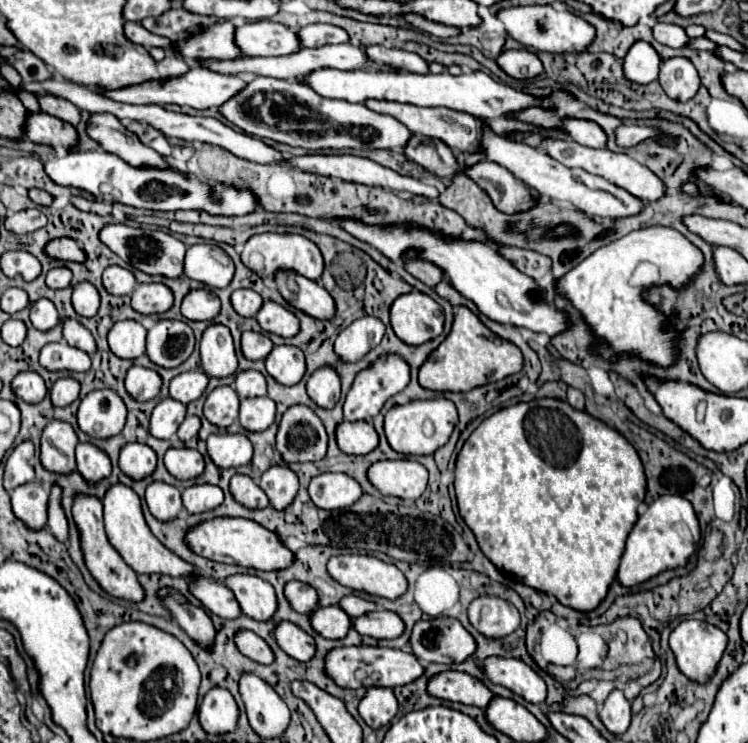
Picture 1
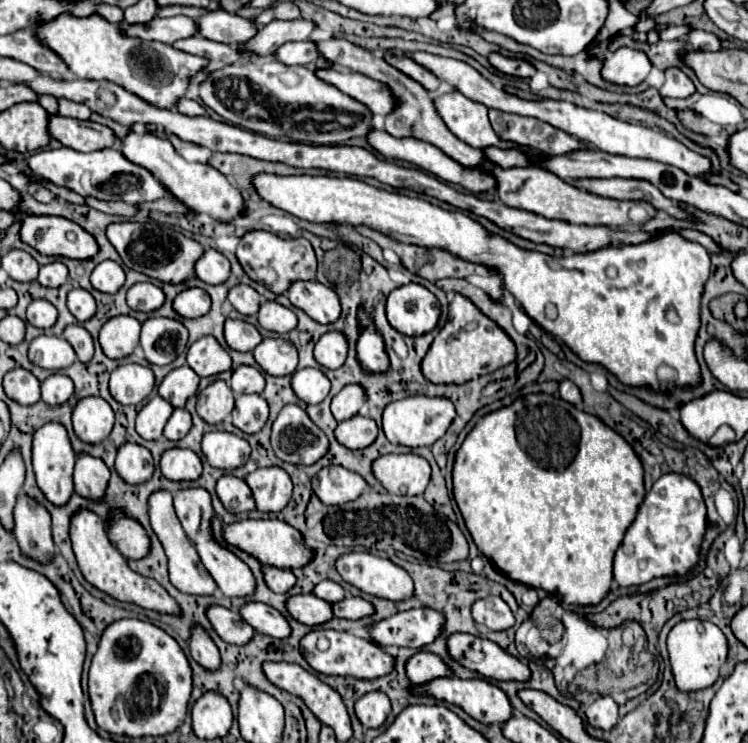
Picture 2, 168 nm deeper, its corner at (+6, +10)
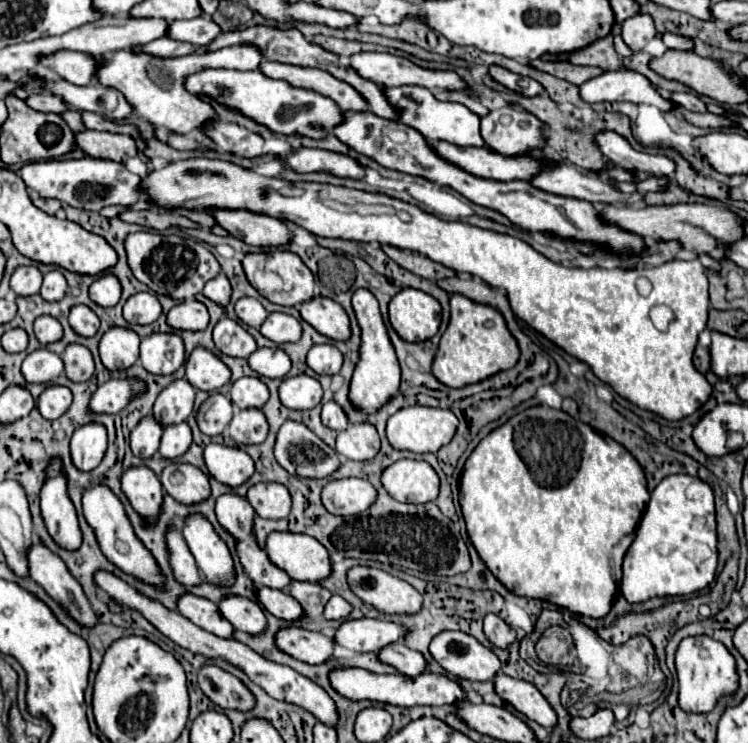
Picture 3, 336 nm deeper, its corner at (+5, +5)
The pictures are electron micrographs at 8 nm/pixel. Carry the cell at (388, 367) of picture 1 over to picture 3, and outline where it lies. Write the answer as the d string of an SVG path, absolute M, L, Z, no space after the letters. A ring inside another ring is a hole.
M329 400L327 404L323 404L323 412L321 412L321 420L325 426L333 428L333 430L345 430L349 426L349 418L345 414L345 410L335 402Z

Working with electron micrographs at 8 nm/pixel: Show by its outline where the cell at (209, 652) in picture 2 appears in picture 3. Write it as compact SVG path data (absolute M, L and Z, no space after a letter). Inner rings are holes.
M205 664L199 670L199 686L221 708L247 712L255 704L253 694L247 690L247 686L239 678L235 678L233 674L213 664Z

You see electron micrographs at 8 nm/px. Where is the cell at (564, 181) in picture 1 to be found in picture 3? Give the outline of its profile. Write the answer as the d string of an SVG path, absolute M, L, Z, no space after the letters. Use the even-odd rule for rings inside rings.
M421 86L385 88L385 94L387 100L399 110L401 122L419 130L427 138L427 142L445 140L455 146L485 146L485 140L481 138L481 118L467 106L459 102L441 102L427 88Z

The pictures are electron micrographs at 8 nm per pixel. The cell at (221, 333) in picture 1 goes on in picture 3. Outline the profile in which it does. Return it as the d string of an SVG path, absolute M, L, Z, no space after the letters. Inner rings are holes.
M197 346L191 352L191 358L187 358L185 370L187 370L187 380L195 388L205 392L213 392L221 388L231 378L231 370L227 368L227 364L223 364L213 352L209 352L203 346Z

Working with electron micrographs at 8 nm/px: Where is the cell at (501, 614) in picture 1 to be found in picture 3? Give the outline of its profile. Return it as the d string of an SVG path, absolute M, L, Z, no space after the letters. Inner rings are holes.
M487 614L483 618L483 630L485 636L497 646L497 648L507 648L515 640L515 630L505 624L503 618L497 614Z

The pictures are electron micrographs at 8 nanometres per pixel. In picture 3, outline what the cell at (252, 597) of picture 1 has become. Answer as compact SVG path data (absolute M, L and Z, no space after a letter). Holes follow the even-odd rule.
M193 512L183 518L181 532L205 580L221 588L233 586L235 584L233 556L227 544L213 530L211 522L201 512Z

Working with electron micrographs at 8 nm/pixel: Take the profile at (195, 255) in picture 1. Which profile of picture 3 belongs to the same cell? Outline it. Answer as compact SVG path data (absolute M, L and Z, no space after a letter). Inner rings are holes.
M219 272L217 278L211 278L209 282L205 282L203 294L205 294L207 298L211 298L213 302L219 302L221 306L225 306L225 304L229 302L229 296L231 296L231 284L229 284L229 280L225 278L225 274Z

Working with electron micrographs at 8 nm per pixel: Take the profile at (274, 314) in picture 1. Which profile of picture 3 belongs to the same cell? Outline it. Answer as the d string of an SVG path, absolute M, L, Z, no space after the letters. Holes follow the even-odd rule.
M271 312L267 316L267 320L261 324L259 332L277 342L277 344L283 344L283 342L297 342L301 338L301 324L289 316L289 314L283 314L283 312Z

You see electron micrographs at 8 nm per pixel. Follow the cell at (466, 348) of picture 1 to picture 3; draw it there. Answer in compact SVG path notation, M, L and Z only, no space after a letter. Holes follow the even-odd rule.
M453 294L451 298L451 320L447 330L441 336L435 360L433 360L433 376L449 386L449 388L463 388L467 384L481 382L501 370L509 370L519 360L519 346L507 324L491 306L471 302L461 294Z

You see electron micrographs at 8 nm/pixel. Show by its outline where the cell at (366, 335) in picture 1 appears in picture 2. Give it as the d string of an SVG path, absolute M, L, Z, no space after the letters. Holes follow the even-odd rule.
M338 331L324 333L314 347L314 359L326 369L342 367L342 363L346 359L346 353L348 353L346 337Z

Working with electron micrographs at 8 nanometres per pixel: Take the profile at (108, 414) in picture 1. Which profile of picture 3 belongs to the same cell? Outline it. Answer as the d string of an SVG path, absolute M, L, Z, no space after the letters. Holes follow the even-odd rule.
M91 422L79 426L71 438L71 458L79 470L93 470L107 450L107 430L103 424Z

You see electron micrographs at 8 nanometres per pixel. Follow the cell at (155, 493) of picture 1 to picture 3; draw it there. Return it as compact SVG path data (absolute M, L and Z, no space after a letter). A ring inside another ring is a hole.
M169 526L165 532L165 544L169 552L169 564L173 568L173 576L183 586L199 586L205 582L205 578L199 574L197 564L193 562L193 556L189 548L185 546L185 540L181 532L175 526Z

